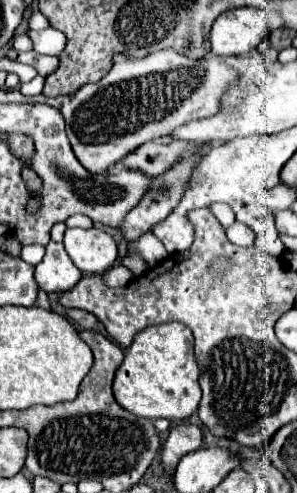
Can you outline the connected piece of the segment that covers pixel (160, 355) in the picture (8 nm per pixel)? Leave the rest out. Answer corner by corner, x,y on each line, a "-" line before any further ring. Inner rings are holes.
180,322
156,324
138,332
132,346
124,350
124,362
116,372
114,398
124,410
142,418
190,418
202,398
192,332

